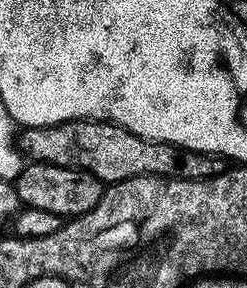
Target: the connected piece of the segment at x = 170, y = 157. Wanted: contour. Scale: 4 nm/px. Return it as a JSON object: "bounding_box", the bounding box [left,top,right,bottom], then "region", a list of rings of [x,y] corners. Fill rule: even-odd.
{"bounding_box":[19,119,227,185],"region":[[[72,119],[46,127],[24,128],[19,135],[19,147],[30,160],[86,171],[106,185],[140,175],[162,175],[164,179],[210,179],[227,170],[226,160],[219,155],[188,151],[170,143],[156,143],[114,123],[96,119]]]}

